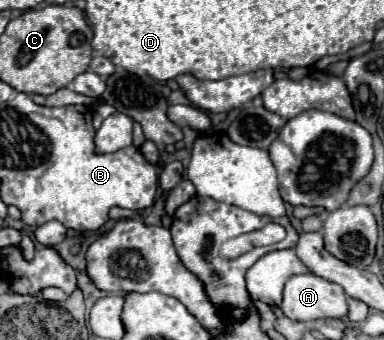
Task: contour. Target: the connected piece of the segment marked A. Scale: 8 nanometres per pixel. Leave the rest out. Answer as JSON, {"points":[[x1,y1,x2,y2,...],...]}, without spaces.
{"points":[[305,273,287,279,283,303,279,307,283,315,293,321,315,321,325,317,341,319,347,315,347,295,337,283]]}

